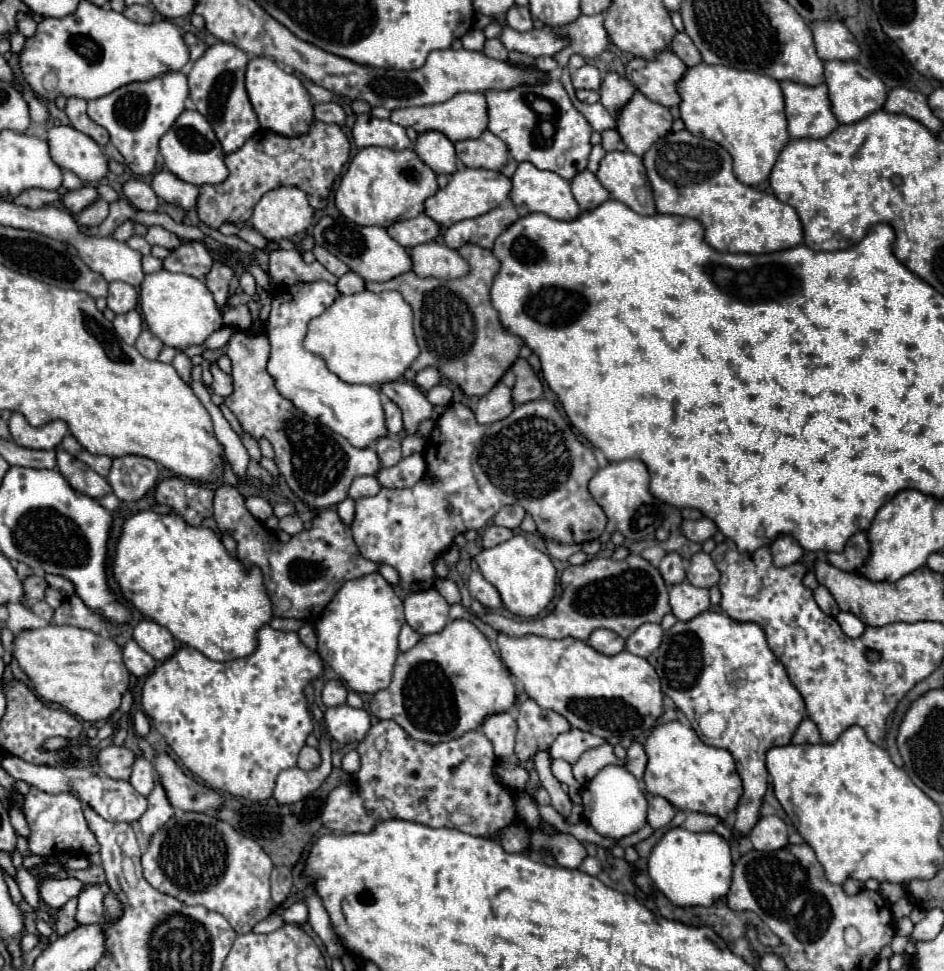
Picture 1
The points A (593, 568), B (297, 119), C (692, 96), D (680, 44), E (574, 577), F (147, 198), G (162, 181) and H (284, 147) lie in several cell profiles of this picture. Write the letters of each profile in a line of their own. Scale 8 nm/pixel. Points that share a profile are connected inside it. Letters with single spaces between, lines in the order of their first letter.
A E
B
C
D
F
G
H

